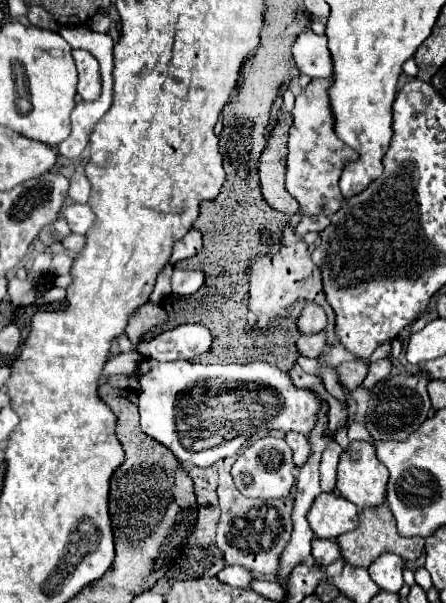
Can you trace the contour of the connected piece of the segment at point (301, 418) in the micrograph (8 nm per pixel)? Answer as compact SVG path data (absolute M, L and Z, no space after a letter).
M186 361L186 364L168 364L168 363L148 363L144 362L139 366L139 414L141 414L141 430L155 438L157 442L161 442L165 448L169 448L179 462L185 462L185 464L191 464L191 466L211 466L213 462L217 460L223 460L227 456L235 456L237 450L255 434L255 432L261 432L265 428L275 428L275 430L283 430L283 432L301 432L301 434L309 434L317 422L317 412L319 412L319 398L307 390L307 388L295 388L293 382L289 380L289 376L279 370L277 366L271 366L267 362L251 362L251 364L213 364L213 365L202 365L199 363L190 363Z

